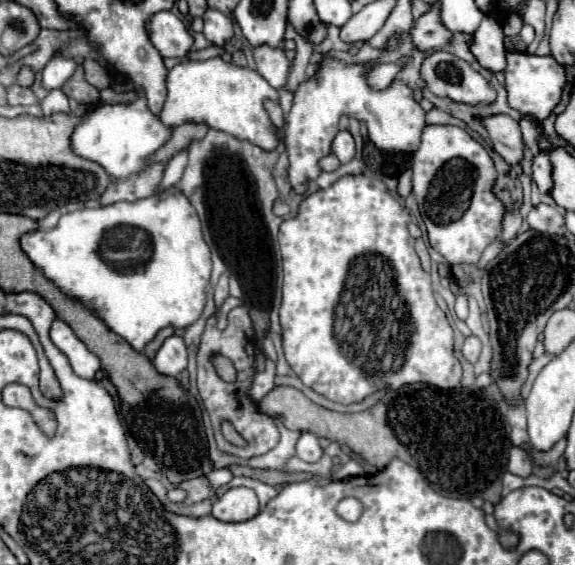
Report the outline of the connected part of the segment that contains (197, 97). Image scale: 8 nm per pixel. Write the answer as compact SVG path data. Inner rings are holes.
M211 57L205 61L187 59L177 63L167 73L167 99L159 117L165 125L171 127L185 121L205 121L217 131L245 139L263 151L273 151L277 147L277 135L263 107L265 99L279 103L279 93L255 69L225 63L221 57Z

